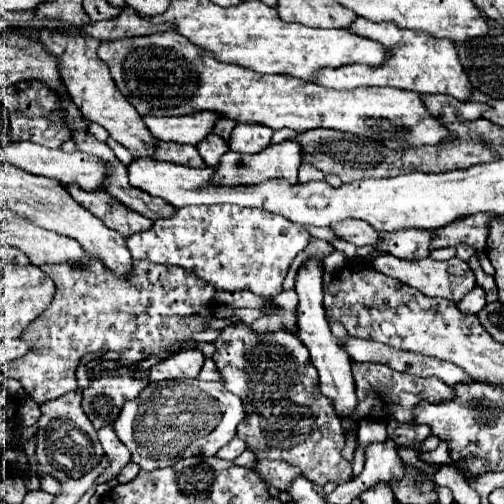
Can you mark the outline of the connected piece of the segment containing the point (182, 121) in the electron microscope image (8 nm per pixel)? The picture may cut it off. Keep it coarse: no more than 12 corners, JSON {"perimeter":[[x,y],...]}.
{"perimeter":[[214,112],[144,116],[162,142],[196,146],[212,132]]}

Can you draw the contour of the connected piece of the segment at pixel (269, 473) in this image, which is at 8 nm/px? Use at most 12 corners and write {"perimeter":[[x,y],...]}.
{"perimeter":[[256,462],[262,478],[288,492],[300,468],[288,462]]}

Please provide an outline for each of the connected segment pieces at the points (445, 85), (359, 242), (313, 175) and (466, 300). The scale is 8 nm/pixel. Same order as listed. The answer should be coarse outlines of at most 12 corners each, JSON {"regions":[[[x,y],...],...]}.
{"regions":[[[356,18],[388,50],[380,66],[320,70],[326,88],[392,86],[470,98],[452,42]],[[338,222],[334,234],[354,246],[376,244],[378,232],[366,222]],[[302,164],[298,182],[324,180],[324,174],[310,164]],[[480,286],[458,302],[464,314],[478,314],[486,306],[486,294]]]}

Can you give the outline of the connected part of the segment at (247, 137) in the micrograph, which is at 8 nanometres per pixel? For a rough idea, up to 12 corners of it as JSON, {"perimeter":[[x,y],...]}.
{"perimeter":[[236,124],[230,150],[256,154],[270,146],[272,130]]}

